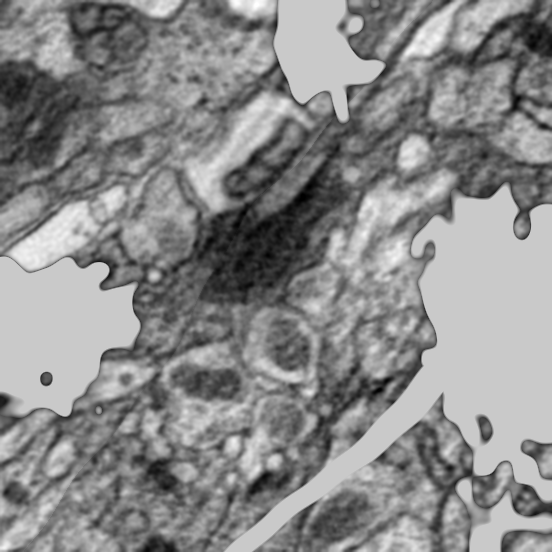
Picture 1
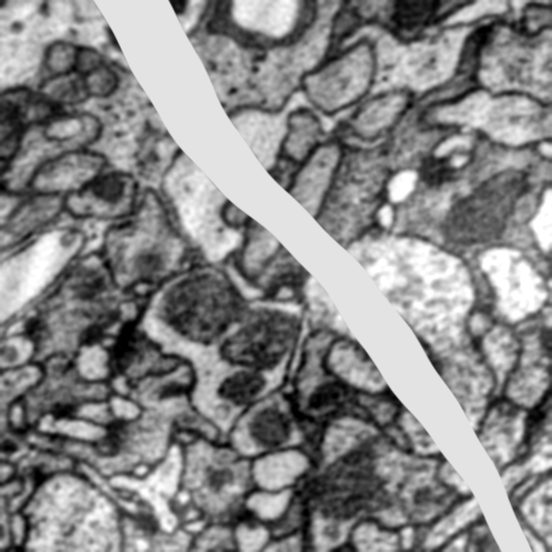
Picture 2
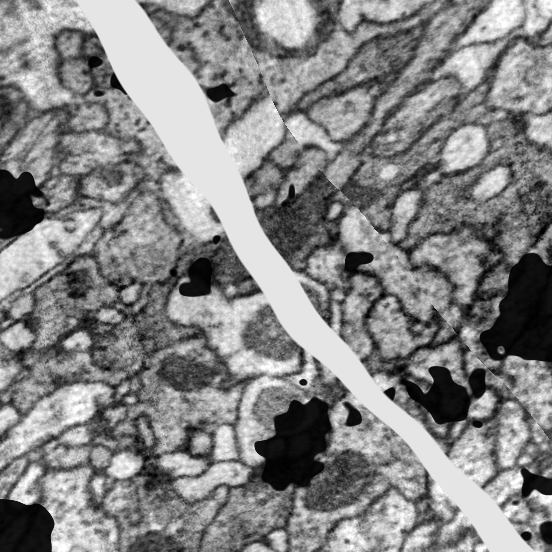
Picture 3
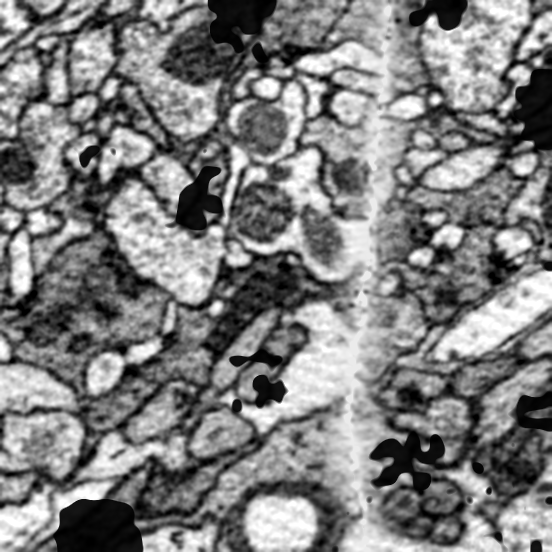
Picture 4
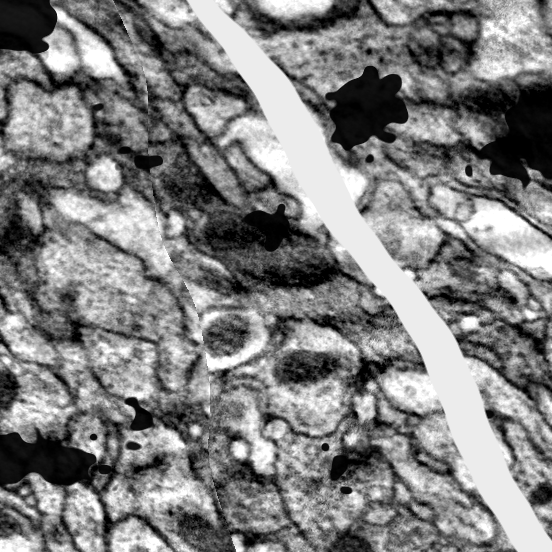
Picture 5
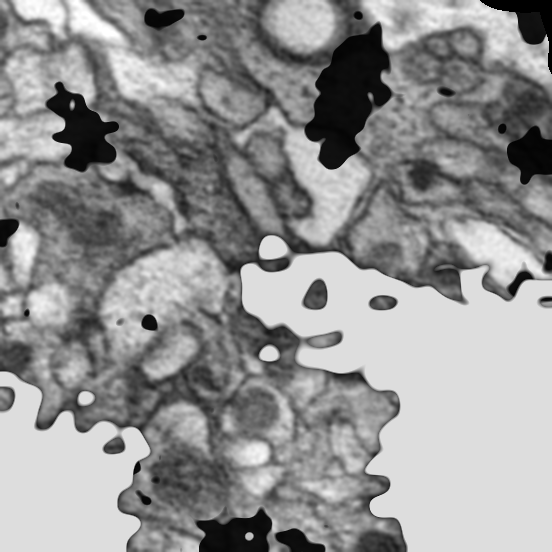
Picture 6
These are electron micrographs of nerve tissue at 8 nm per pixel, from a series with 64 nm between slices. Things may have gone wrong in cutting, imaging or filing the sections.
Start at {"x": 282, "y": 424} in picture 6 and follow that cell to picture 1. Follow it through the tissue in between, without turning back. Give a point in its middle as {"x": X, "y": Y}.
{"x": 278, "y": 422}

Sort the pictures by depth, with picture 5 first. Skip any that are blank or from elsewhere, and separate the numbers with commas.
5, 1, 3, 4, 6, 2

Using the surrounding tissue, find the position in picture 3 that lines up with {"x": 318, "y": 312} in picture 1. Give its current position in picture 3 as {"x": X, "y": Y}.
{"x": 338, "y": 285}

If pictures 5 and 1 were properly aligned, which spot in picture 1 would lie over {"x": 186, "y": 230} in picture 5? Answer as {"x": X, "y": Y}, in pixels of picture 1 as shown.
{"x": 327, "y": 241}

